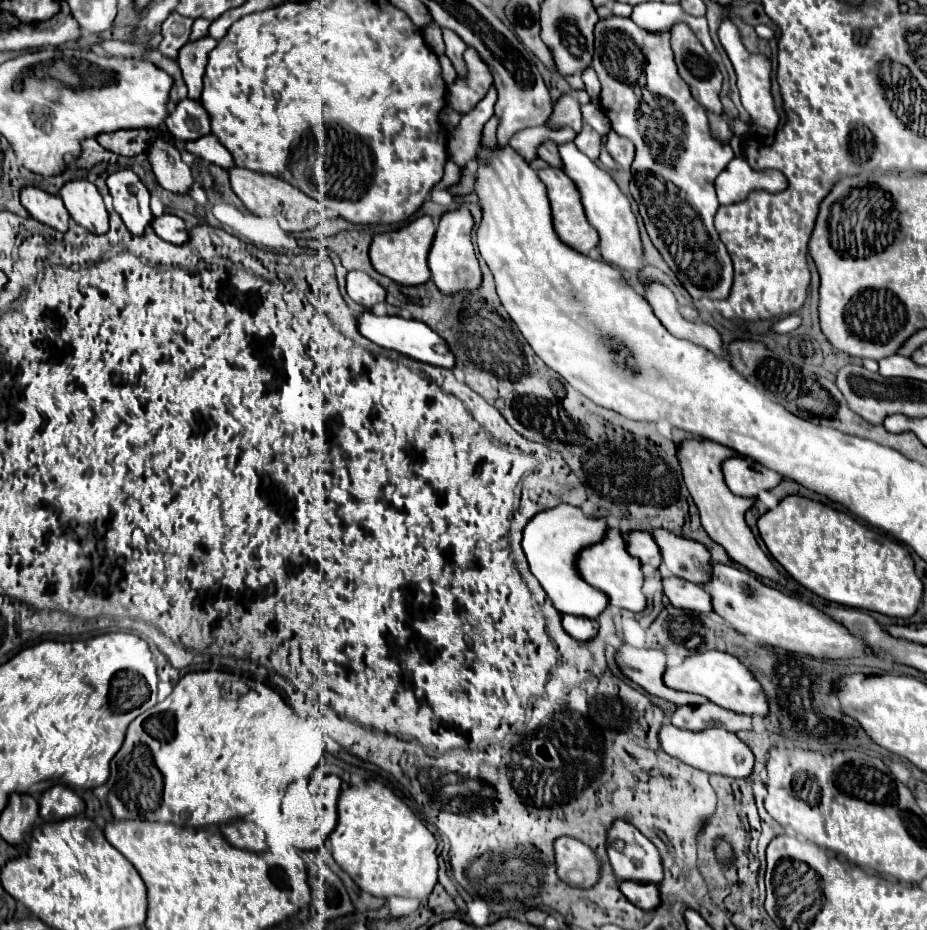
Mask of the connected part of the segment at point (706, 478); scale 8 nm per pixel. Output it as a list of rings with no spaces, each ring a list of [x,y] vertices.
[[[684,440],[678,454],[682,456],[680,466],[682,466],[682,474],[684,474],[684,484],[688,488],[688,492],[694,498],[694,504],[698,506],[700,512],[700,522],[704,526],[704,530],[708,532],[708,536],[718,542],[720,546],[724,546],[724,550],[728,552],[728,556],[746,566],[748,570],[760,574],[760,576],[768,576],[772,580],[778,580],[782,584],[788,584],[784,580],[782,574],[778,574],[778,570],[770,564],[770,560],[766,558],[766,554],[762,552],[762,548],[758,546],[754,534],[750,532],[748,524],[744,522],[744,512],[754,504],[754,500],[748,498],[740,498],[734,496],[728,486],[724,484],[724,474],[722,474],[722,462],[728,458],[736,458],[740,454],[736,454],[732,448],[726,448],[722,444],[716,442],[708,442],[708,440]]]

